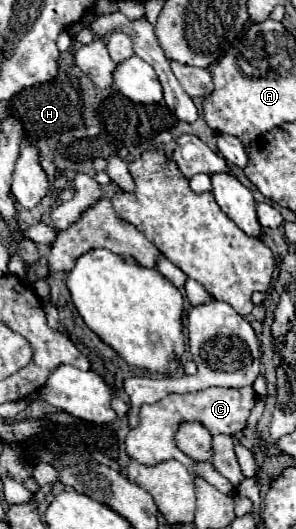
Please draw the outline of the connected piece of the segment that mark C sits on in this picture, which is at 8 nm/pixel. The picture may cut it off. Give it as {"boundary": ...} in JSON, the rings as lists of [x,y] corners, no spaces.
{"boundary":[[[210,387],[204,391],[196,391],[196,393],[184,393],[184,395],[168,395],[162,401],[154,403],[154,405],[142,405],[140,407],[140,423],[138,427],[128,431],[126,437],[126,453],[144,463],[144,465],[156,465],[160,461],[168,461],[168,459],[176,459],[180,463],[184,463],[188,470],[198,476],[203,477],[208,483],[215,486],[218,491],[226,493],[226,495],[236,495],[234,485],[224,479],[218,473],[212,464],[206,462],[192,461],[190,457],[186,457],[174,441],[174,435],[178,431],[178,427],[182,423],[198,421],[203,423],[206,429],[210,429],[210,433],[228,433],[234,435],[238,431],[242,431],[246,427],[246,419],[252,411],[252,407],[256,405],[254,401],[256,393],[252,387],[242,387],[242,389],[222,389],[222,387]]]}

